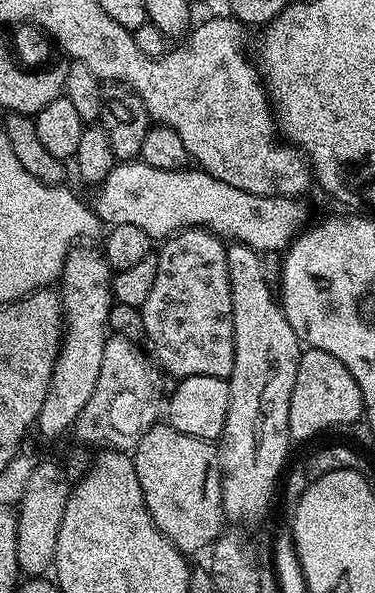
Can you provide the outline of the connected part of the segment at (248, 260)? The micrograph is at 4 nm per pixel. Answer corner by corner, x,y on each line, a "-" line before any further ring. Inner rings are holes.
230,242
226,246
228,260
228,284
232,288
232,324
234,325
234,363
229,376
230,403
224,428
218,460
222,467
222,512
234,522
254,522
270,506
274,485
282,474
286,453
290,450
292,439
288,428
288,408
292,400
292,388
296,384
296,368
300,343
292,324
284,316
276,290
266,279
262,267
263,255
248,248
242,242

